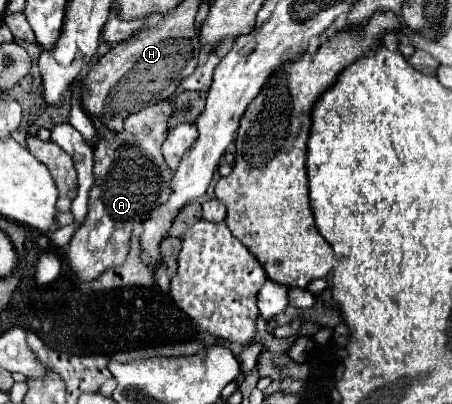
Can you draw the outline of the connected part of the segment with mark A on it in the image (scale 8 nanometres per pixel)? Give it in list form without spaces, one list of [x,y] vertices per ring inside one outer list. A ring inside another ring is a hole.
[[[167,100],[147,106],[129,114],[119,134],[107,132],[93,118],[99,130],[99,144],[95,146],[95,186],[89,192],[89,212],[75,230],[65,254],[77,282],[93,282],[107,268],[123,264],[135,222],[143,222],[171,194],[173,172],[163,164],[161,144],[167,136],[167,120],[173,110],[173,104]]]

